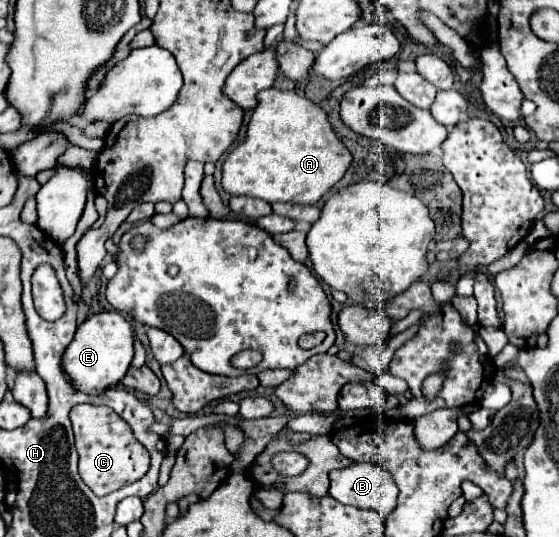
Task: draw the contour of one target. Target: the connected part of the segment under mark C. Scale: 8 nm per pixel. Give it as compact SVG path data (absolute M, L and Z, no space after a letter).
M77 405L71 411L75 447L79 453L79 475L85 485L99 497L139 481L149 471L149 453L135 441L129 425L111 409L101 405Z

